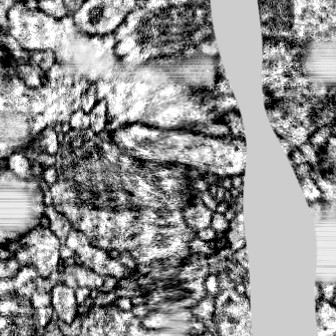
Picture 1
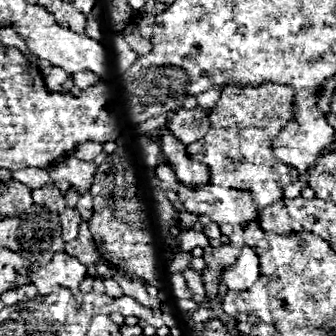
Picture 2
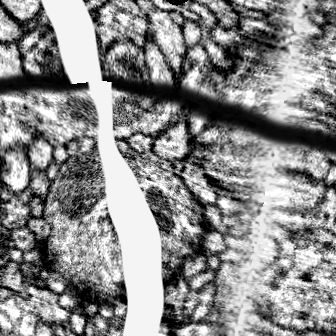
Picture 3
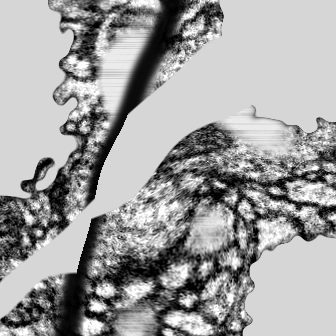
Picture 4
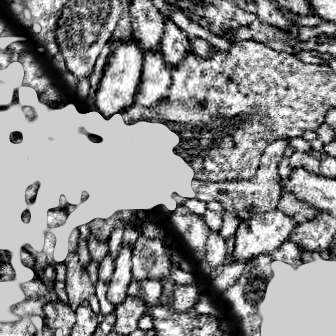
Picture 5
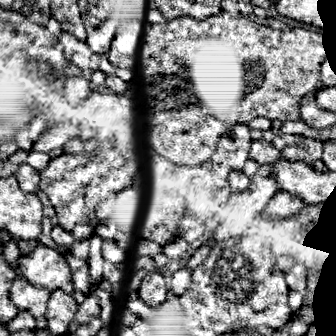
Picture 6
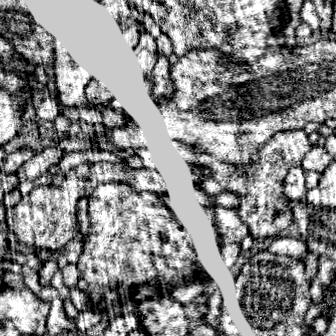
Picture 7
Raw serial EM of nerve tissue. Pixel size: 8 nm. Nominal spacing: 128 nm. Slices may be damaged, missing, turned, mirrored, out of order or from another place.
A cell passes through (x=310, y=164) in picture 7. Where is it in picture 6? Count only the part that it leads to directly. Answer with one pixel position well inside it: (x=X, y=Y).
(x=264, y=152)

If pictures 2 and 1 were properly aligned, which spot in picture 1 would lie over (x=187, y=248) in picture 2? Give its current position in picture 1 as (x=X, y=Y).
(x=208, y=204)

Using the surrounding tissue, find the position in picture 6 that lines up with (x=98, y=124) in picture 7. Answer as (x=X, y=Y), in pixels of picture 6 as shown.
(x=121, y=95)

